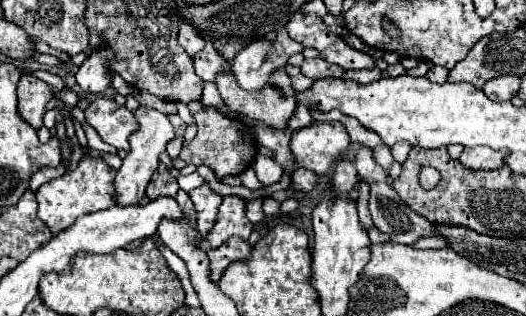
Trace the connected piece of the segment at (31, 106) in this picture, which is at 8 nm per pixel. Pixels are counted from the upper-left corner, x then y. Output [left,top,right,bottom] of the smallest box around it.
[17,74,59,128]

